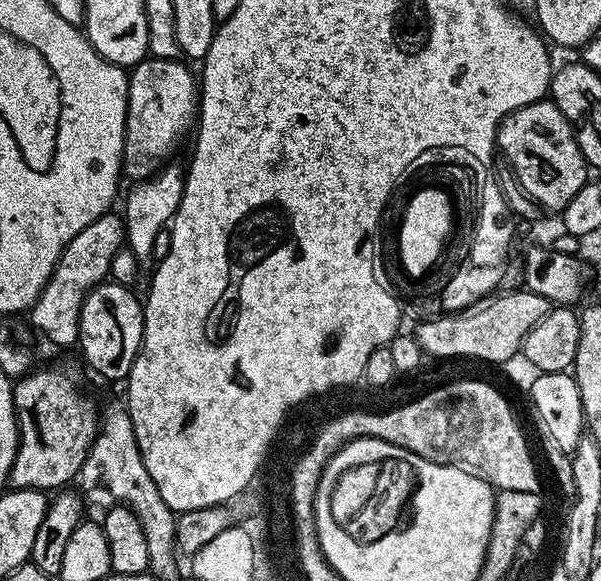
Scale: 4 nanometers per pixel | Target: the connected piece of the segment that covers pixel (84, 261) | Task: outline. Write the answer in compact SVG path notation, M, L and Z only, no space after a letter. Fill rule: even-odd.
M105 214L92 224L87 224L72 239L70 251L60 253L60 259L52 269L52 277L46 282L40 299L30 309L33 326L52 344L61 344L62 347L68 348L79 341L80 305L83 304L89 291L109 275L114 254L119 252L125 243L125 225L119 215L118 217L112 215ZM71 252L76 259L73 264Z

